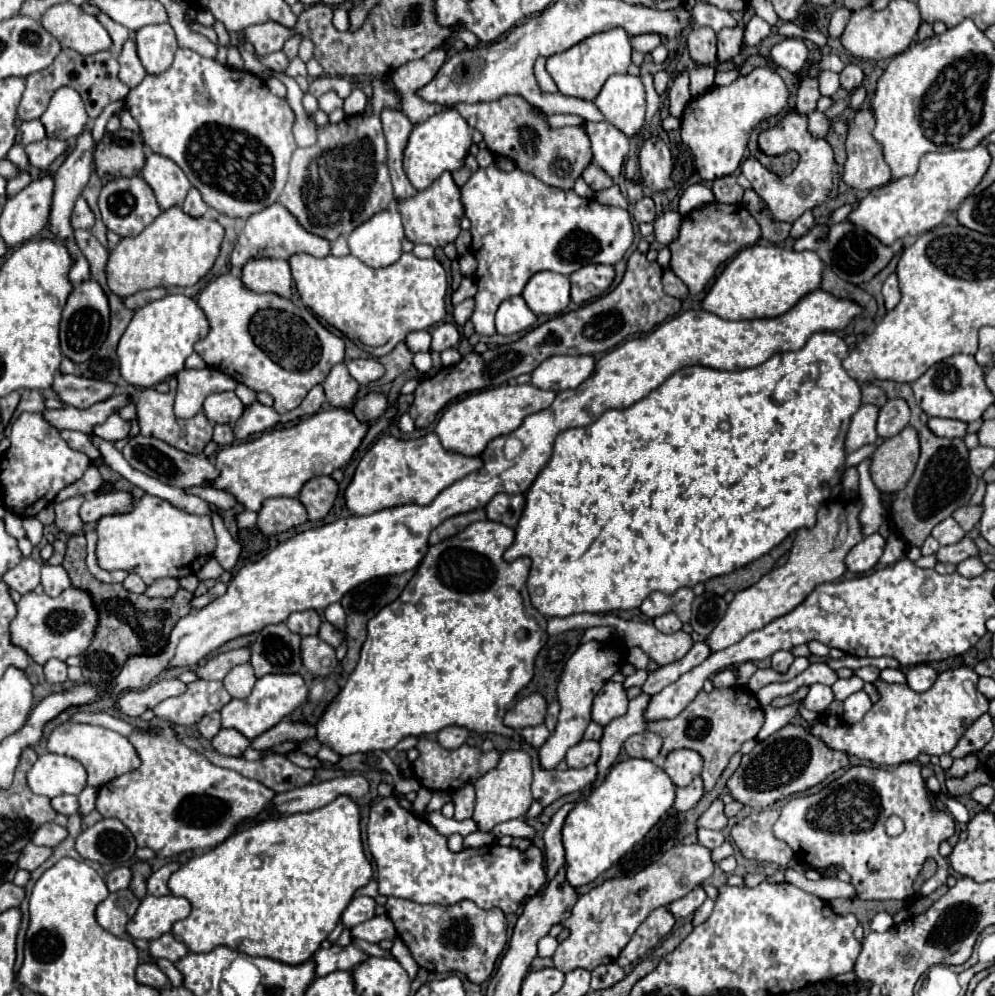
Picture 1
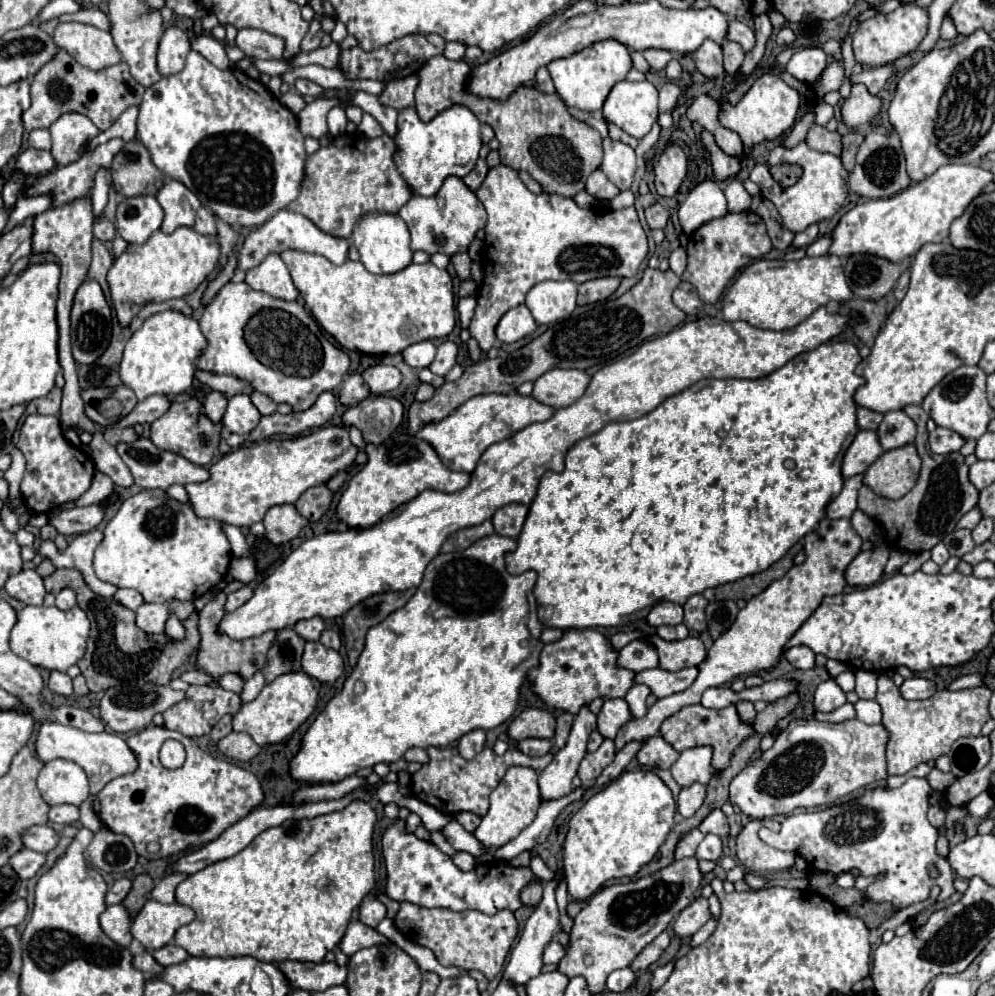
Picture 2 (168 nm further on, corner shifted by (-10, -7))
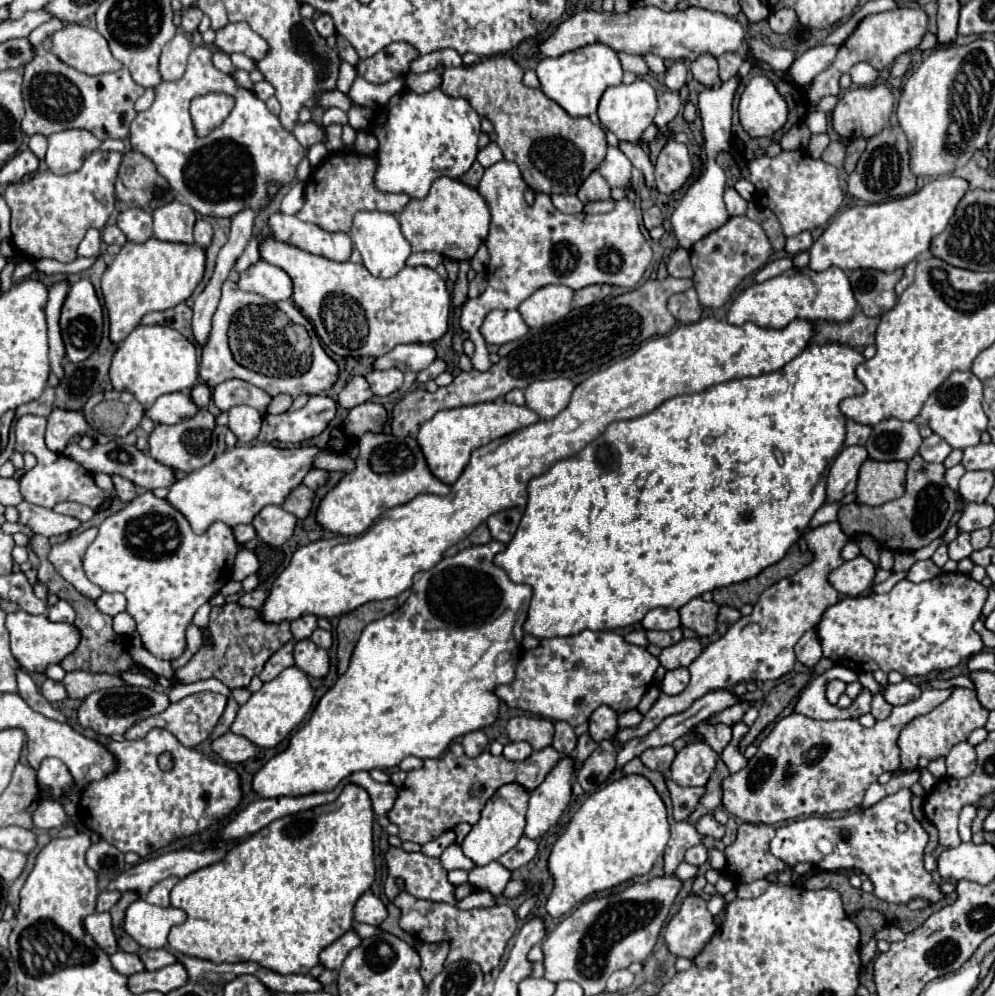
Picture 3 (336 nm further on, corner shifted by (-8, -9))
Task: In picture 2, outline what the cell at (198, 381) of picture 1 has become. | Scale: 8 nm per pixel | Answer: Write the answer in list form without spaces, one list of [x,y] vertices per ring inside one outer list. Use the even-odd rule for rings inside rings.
[[[209,392],[205,396],[205,402],[203,402],[203,412],[209,416],[211,422],[221,422],[223,414],[225,414],[225,408],[227,408],[227,398],[219,392]]]

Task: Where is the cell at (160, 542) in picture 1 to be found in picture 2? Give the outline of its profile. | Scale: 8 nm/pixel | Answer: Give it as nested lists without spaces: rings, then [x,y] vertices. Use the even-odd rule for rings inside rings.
[[[161,488],[153,492],[141,490],[127,498],[117,514],[107,522],[103,530],[103,540],[99,542],[93,556],[93,570],[99,580],[109,582],[117,588],[133,588],[137,590],[145,602],[169,602],[169,600],[195,600],[205,594],[209,588],[219,584],[231,560],[231,546],[223,532],[223,524],[219,520],[207,520],[195,516],[189,504],[169,498]]]

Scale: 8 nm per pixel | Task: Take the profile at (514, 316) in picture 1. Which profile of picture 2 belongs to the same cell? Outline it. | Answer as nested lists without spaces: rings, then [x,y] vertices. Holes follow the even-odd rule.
[[[521,304],[503,314],[503,318],[495,328],[495,334],[499,342],[517,342],[527,334],[531,334],[535,328],[537,328],[537,322],[533,320],[529,308]]]

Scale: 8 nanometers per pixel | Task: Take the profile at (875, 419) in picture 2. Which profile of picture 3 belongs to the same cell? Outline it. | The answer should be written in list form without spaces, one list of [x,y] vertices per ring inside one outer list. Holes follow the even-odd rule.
[[[847,420],[847,438],[845,438],[845,446],[853,446],[853,444],[865,444],[867,438],[871,434],[871,426],[867,424],[859,424],[855,420]]]

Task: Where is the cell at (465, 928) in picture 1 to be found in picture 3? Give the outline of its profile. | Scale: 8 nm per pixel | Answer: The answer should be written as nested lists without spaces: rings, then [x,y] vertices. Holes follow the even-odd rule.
[[[398,879],[397,885],[400,894],[393,900],[393,904],[401,910],[399,926],[411,934],[415,940],[425,944],[437,944],[437,942],[449,942],[449,956],[445,960],[445,966],[453,962],[475,962],[481,966],[483,974],[489,974],[493,968],[499,966],[499,960],[505,952],[507,942],[517,930],[517,916],[509,906],[493,906],[493,908],[475,908],[475,910],[459,910],[445,902],[429,902],[429,900],[417,900],[405,891],[404,882]]]

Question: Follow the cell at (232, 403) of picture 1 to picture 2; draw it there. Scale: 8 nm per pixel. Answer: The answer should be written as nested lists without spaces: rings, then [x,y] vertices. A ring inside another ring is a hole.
[[[239,394],[229,400],[227,412],[223,416],[223,426],[227,426],[229,432],[245,436],[259,424],[259,418],[261,418],[261,414],[253,406],[251,398],[245,394]]]

